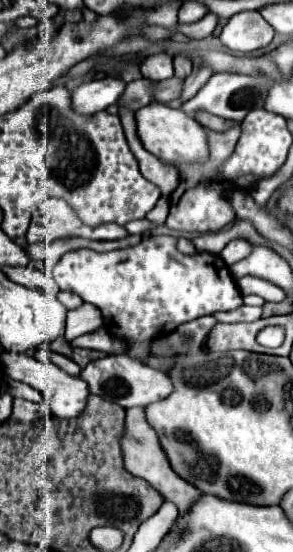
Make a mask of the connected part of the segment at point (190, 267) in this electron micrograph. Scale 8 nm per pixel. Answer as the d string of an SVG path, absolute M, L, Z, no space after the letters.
M147 235L143 241L135 247L97 253L91 249L77 249L65 253L59 263L53 267L53 279L63 291L77 293L83 301L95 305L105 319L105 329L113 333L115 337L123 339L127 343L127 353L135 359L141 359L147 355L143 343L151 341L155 337L171 333L177 325L193 321L203 315L213 315L217 311L231 311L243 305L241 293L231 279L231 273L227 265L213 257L211 253L195 253L195 255L183 255L175 249L177 239L167 235Z

